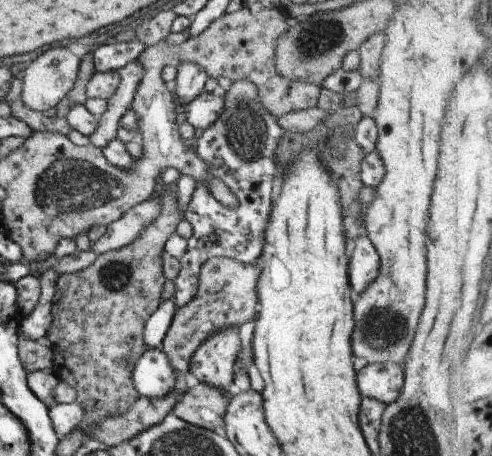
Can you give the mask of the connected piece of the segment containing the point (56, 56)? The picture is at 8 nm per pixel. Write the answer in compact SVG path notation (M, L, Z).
M52 48L40 54L20 76L23 86L23 104L35 111L52 109L70 92L74 86L82 58L76 56L71 50Z

